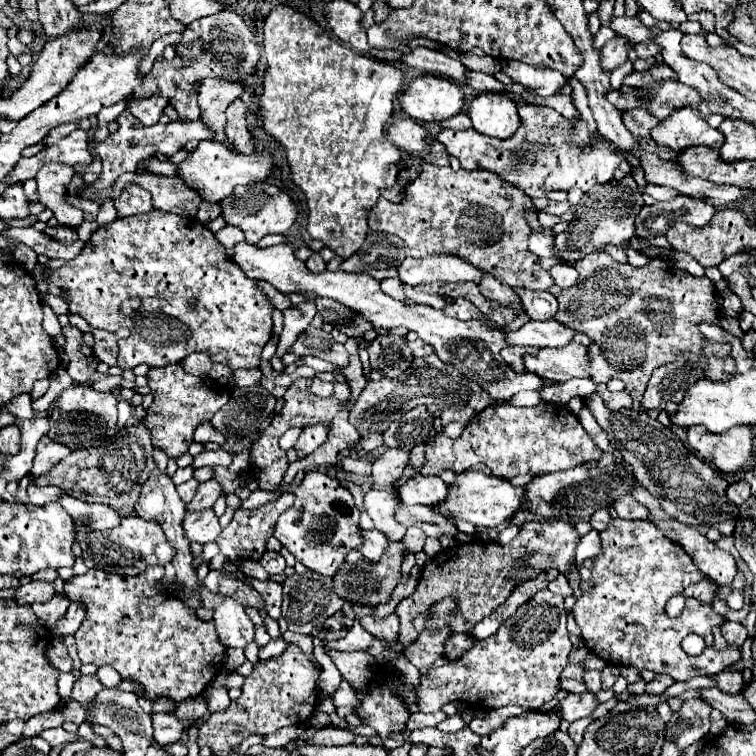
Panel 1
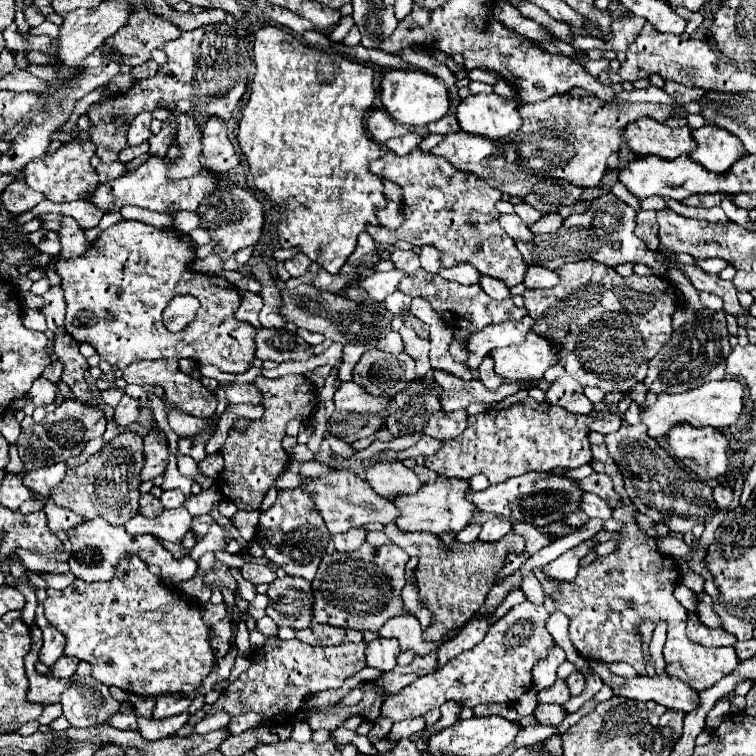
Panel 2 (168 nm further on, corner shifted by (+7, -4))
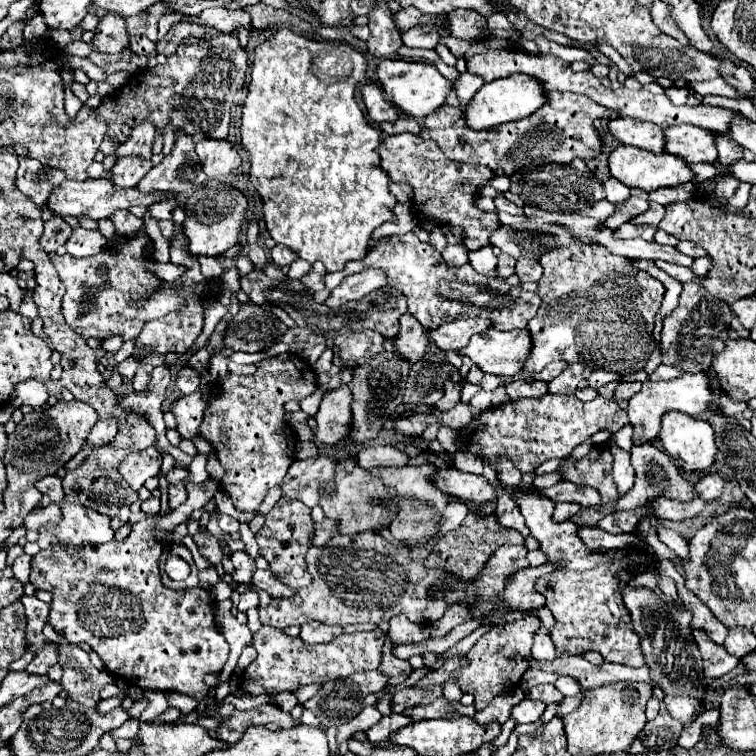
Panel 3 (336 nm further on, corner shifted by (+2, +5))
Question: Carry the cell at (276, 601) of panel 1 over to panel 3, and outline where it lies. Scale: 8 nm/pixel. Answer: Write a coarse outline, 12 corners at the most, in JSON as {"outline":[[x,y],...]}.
{"outline":[[254,591],[240,593],[238,611],[258,607],[258,595]]}

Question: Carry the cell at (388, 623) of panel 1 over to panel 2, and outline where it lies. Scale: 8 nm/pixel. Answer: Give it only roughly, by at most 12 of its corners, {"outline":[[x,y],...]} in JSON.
{"outline":[[395,638],[367,642],[367,664],[393,670],[399,654]]}

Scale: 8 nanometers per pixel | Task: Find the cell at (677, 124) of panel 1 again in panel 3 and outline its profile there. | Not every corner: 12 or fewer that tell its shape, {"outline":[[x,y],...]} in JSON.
{"outline":[[618,117],[608,131],[622,145],[660,153],[662,127],[650,121]]}

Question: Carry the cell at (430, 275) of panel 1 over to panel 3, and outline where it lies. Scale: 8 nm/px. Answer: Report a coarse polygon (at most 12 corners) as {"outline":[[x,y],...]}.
{"outline":[[364,269],[330,291],[326,307],[342,307],[386,285],[380,269]]}

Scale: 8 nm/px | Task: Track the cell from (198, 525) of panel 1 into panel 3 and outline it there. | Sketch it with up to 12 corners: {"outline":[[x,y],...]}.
{"outline":[[220,513],[220,529],[224,533],[236,533],[238,523],[234,517]]}

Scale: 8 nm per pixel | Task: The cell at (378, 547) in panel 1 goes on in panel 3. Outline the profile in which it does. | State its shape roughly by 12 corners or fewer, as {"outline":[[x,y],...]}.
{"outline":[[336,521],[314,523],[312,547],[322,547],[336,535]]}

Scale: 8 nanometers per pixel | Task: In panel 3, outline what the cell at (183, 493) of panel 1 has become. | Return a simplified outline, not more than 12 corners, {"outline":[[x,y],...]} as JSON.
{"outline":[[182,481],[168,485],[168,507],[176,509],[186,501]]}

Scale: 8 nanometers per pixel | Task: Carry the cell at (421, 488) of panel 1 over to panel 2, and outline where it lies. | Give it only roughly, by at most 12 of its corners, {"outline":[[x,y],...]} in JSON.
{"outline":[[401,462],[367,468],[369,486],[383,498],[409,496],[421,480]]}

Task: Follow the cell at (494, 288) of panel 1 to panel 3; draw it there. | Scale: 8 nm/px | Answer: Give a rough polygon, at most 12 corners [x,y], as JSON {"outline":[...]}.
{"outline":[[446,245],[442,257],[450,267],[468,263],[464,245]]}

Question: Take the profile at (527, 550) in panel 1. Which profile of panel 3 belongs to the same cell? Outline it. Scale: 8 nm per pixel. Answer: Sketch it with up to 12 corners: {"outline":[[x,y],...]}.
{"outline":[[472,507],[440,535],[426,567],[474,579],[500,545],[524,539]]}

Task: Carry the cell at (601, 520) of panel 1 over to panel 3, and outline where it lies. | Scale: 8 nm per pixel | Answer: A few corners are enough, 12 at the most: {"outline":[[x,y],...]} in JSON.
{"outline":[[556,503],[552,519],[556,523],[572,519],[580,505]]}

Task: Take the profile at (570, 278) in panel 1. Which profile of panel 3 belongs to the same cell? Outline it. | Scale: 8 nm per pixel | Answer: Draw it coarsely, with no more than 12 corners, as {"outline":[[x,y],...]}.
{"outline":[[518,259],[520,283],[538,281],[542,265],[536,259]]}

